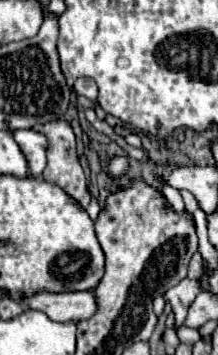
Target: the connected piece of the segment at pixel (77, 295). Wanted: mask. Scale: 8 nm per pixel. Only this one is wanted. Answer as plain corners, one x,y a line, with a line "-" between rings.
36,292
22,296
20,302
32,310
44,312
54,322
80,322
96,312
92,292

